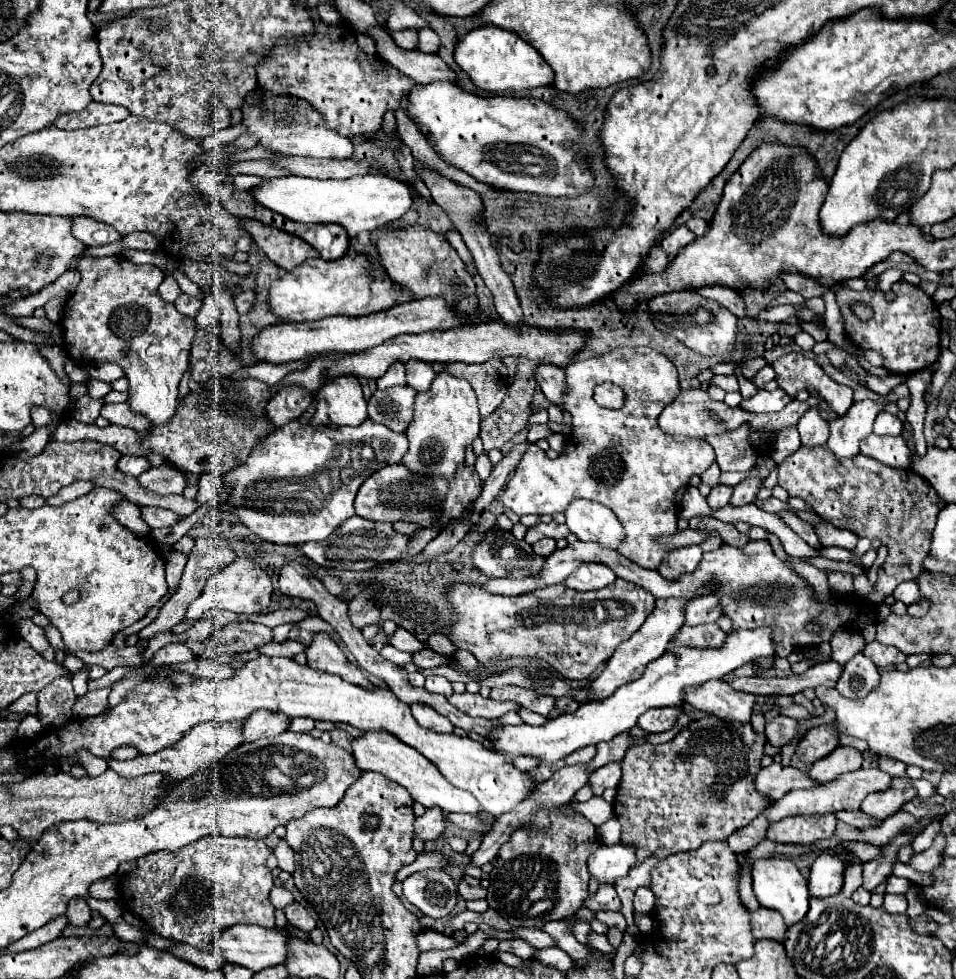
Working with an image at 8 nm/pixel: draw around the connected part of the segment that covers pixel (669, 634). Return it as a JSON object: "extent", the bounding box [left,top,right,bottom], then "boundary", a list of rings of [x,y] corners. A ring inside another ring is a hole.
{"extent":[591,599,689,701],"boundary":[[[657,599],[653,613],[647,617],[645,625],[641,625],[641,629],[637,633],[633,633],[633,637],[629,641],[625,641],[625,645],[619,645],[613,653],[613,657],[607,661],[605,669],[599,673],[599,677],[593,679],[591,689],[595,693],[595,701],[605,699],[607,695],[611,695],[615,689],[619,689],[621,685],[641,677],[641,673],[645,671],[647,663],[661,657],[667,651],[669,641],[673,641],[673,637],[677,635],[677,631],[683,627],[685,623],[685,605],[689,603],[689,599]]]}

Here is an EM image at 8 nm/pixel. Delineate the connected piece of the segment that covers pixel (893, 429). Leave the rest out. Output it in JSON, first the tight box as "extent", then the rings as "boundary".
{"extent":[873,411,903,435],"boundary":[[[885,411],[877,415],[875,425],[873,425],[875,435],[901,435],[901,431],[903,431],[903,423],[895,415],[885,413]]]}

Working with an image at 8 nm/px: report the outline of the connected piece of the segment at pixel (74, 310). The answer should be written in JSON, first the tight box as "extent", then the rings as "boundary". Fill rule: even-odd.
{"extent":[61,255,195,427],"boundary":[[[115,255],[81,259],[77,269],[81,271],[81,283],[65,303],[61,319],[65,351],[75,363],[117,363],[129,379],[127,405],[131,411],[145,415],[153,427],[165,425],[177,409],[177,387],[189,365],[195,319],[181,315],[173,303],[157,295],[157,285],[165,275],[155,265],[135,265]],[[125,347],[131,351],[121,355]]]}

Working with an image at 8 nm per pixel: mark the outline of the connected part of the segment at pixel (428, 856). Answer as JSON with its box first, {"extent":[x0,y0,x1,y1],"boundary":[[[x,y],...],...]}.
{"extent":[395,853,447,881],"boundary":[[[419,853],[417,859],[411,865],[405,865],[403,869],[399,869],[395,879],[403,881],[403,879],[407,879],[409,875],[413,875],[413,873],[417,873],[421,869],[437,869],[437,867],[443,867],[445,863],[447,863],[447,859],[441,857],[439,853]]]}

